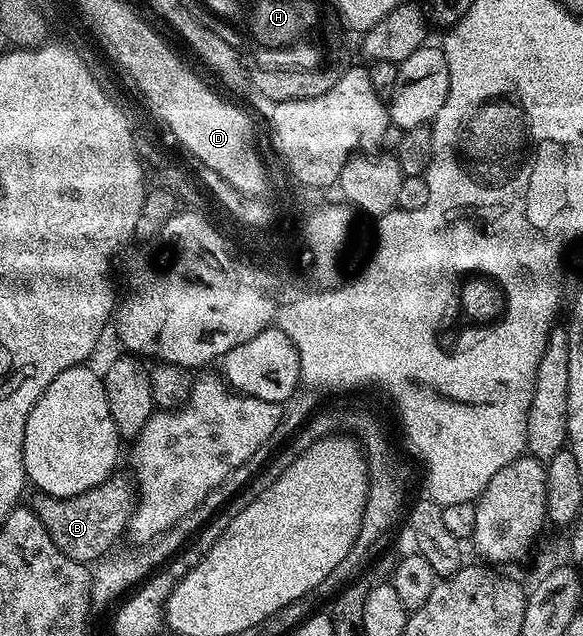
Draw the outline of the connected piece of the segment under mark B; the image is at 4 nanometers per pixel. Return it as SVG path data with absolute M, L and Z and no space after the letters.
M111 475L109 480L97 484L92 490L84 490L75 496L35 495L32 501L34 513L40 518L44 530L48 530L48 538L52 538L55 546L68 558L87 566L93 565L111 551L109 548L118 535L127 531L136 496L131 481L118 475Z

